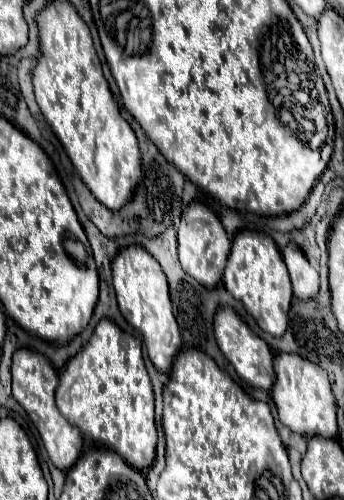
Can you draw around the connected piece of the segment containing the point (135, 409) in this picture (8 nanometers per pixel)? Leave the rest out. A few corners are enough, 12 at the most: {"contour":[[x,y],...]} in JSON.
{"contour":[[111,319],[65,365],[57,407],[147,471],[157,447],[141,343]]}

